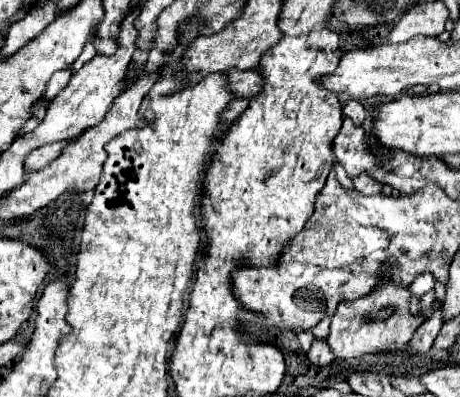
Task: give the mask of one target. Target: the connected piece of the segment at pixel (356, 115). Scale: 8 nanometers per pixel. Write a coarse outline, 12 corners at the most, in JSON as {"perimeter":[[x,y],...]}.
{"perimeter":[[348,101],[344,115],[356,125],[364,125],[366,107],[360,101]]}

